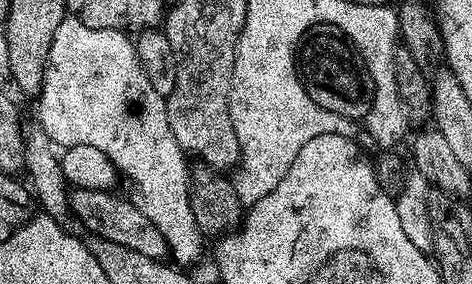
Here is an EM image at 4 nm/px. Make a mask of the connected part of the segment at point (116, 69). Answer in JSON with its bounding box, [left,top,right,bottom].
[38,16,202,268]

